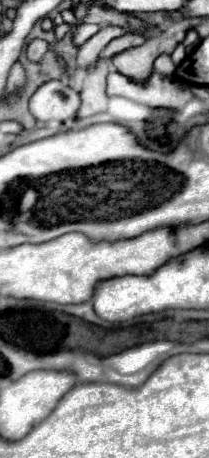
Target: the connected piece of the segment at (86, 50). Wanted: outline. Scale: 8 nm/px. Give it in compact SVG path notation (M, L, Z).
M101 26L101 30L97 34L93 34L81 48L77 54L77 66L81 68L91 68L99 56L99 52L117 36L123 36L127 30L121 26Z

